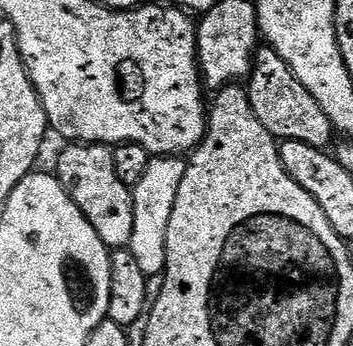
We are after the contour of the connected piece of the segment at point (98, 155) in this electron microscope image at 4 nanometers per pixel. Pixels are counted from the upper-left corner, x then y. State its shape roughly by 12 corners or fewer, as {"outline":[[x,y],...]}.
{"outline":[[71,142],[56,174],[111,249],[129,248],[131,188],[104,143]]}

